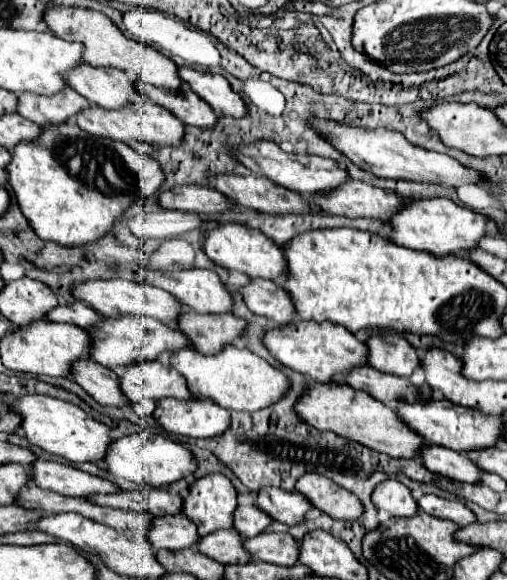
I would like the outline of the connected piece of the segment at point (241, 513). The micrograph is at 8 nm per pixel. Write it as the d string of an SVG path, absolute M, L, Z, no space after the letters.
M238 506L234 510L232 518L234 518L234 530L240 532L240 536L244 536L244 538L264 532L264 528L272 522L272 518L266 516L256 506Z

